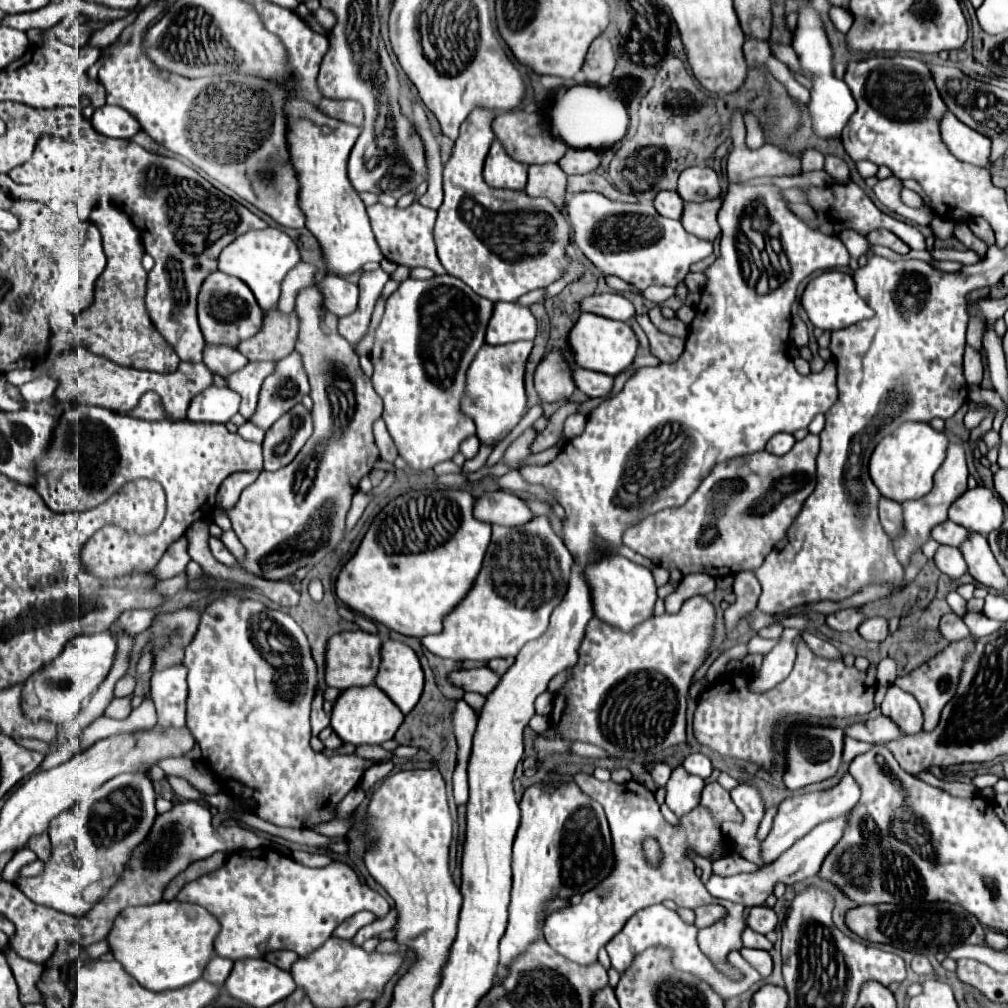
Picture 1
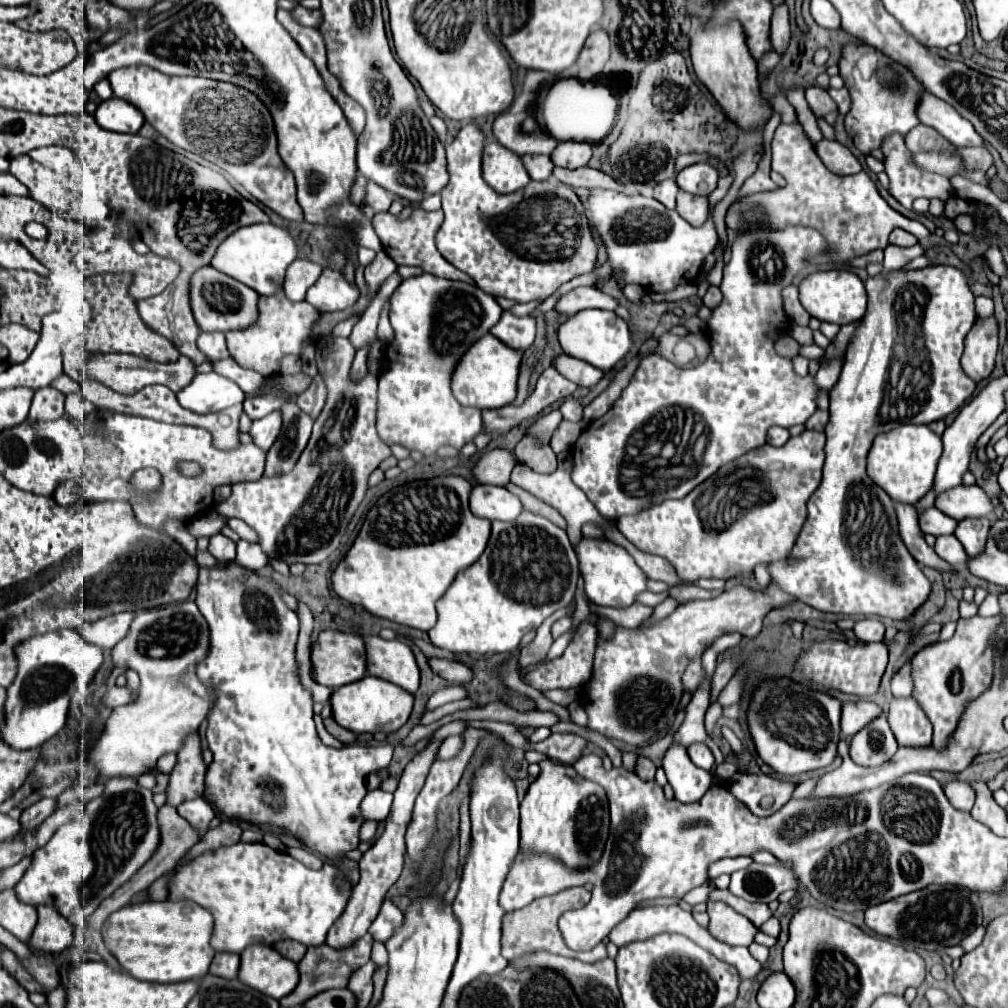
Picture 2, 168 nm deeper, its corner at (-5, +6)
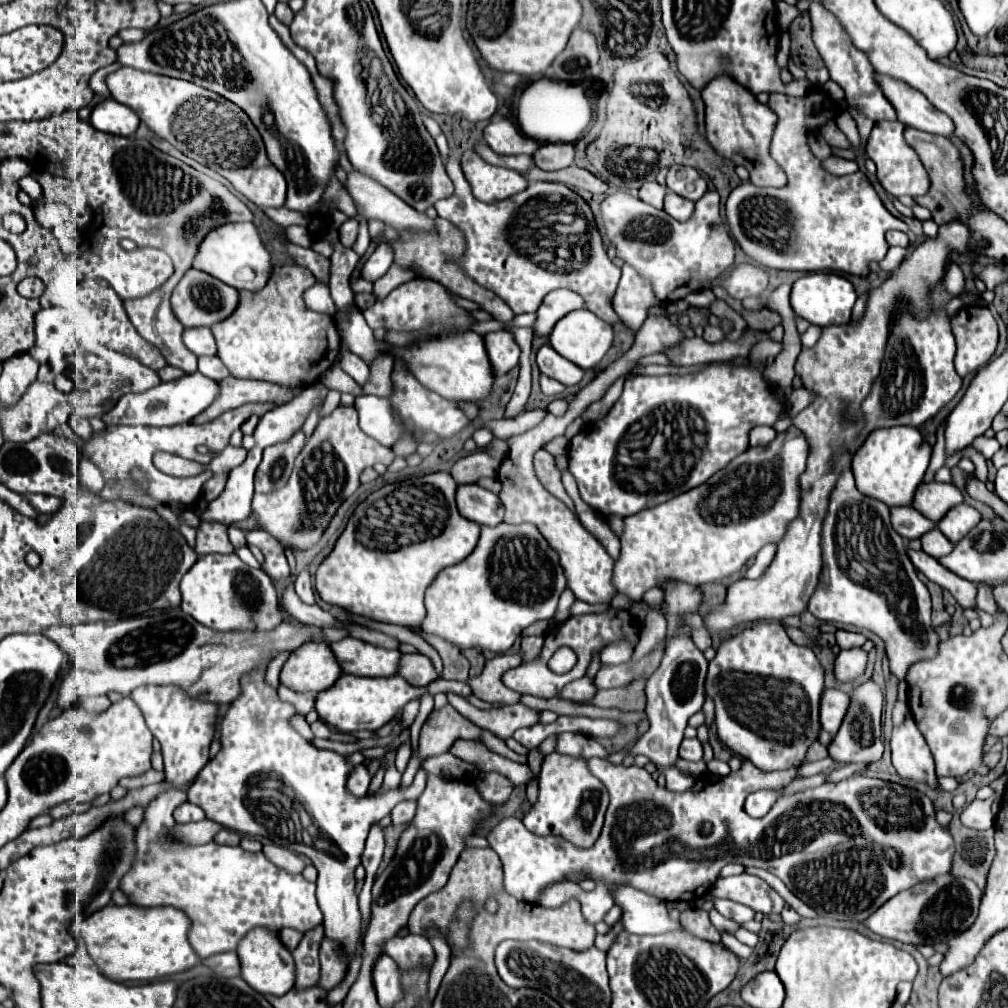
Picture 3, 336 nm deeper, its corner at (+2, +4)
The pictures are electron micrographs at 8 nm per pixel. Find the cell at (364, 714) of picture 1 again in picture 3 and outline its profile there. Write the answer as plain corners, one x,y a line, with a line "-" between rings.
343,674
335,682
335,686
317,694
315,708
317,708
321,720
333,724
341,732
355,732
355,730
375,732
381,726
389,724
397,714
401,714
407,702
421,698
425,694
435,696
439,692
443,692
443,694
453,692
459,696
469,696
471,688
465,682
451,682
451,680
443,680
443,678
437,678
427,688
415,688
407,680
403,680
401,676
395,676
395,678
359,678
359,676

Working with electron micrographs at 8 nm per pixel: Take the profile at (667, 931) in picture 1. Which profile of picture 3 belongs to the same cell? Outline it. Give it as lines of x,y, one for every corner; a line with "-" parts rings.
615,886
615,904
623,908
621,924
629,934
665,934
671,930
679,930
689,934
679,926
679,920
673,920
665,908
665,902
653,898
645,892
639,892
631,886

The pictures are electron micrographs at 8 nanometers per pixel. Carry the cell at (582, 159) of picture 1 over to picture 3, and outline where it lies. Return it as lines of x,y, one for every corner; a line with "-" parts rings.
543,144
533,154
533,160
541,170
561,170
573,164
575,148
573,144

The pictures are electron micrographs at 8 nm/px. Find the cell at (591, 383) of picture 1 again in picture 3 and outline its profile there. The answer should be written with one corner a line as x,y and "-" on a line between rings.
549,344
539,348
539,352
537,352
537,366
539,366
539,370
543,374
559,380
565,386
579,384
583,380
583,374
585,374
577,364
573,364
567,358
559,356

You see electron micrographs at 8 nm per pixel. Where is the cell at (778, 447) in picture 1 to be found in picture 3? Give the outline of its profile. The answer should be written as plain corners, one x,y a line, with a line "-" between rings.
757,426
749,434
749,440
751,440
749,444
751,446
767,446
775,440
775,436
777,436
777,432
771,426

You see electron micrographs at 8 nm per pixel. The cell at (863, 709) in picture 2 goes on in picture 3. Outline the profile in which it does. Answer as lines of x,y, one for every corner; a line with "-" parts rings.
825,690
821,698
821,726
829,734
837,734
845,714
847,706
851,704
851,696
841,690

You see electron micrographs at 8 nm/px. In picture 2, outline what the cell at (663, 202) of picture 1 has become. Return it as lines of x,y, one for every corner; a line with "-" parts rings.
664,180
660,184
656,184
654,188
654,198
658,198
658,202
662,202
666,208
674,210
676,208
676,194
678,194
678,186
674,180

